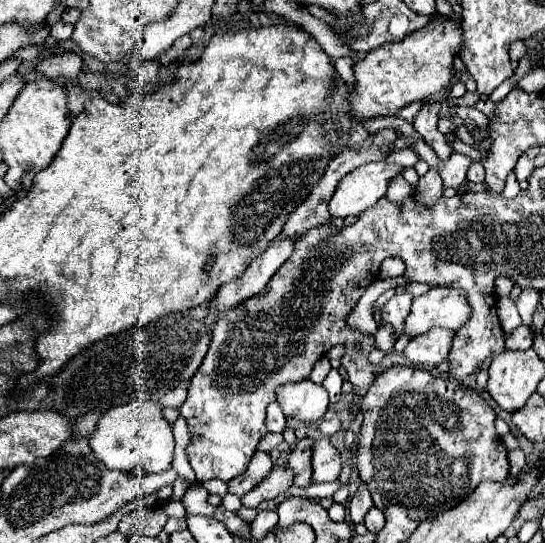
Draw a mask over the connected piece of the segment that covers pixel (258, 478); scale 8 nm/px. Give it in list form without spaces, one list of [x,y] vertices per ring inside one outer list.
[[[255,451],[247,471],[243,475],[239,475],[237,479],[229,481],[229,493],[235,493],[239,497],[243,497],[245,493],[249,493],[251,489],[255,489],[273,469],[273,463],[269,459],[269,453],[263,451]]]

